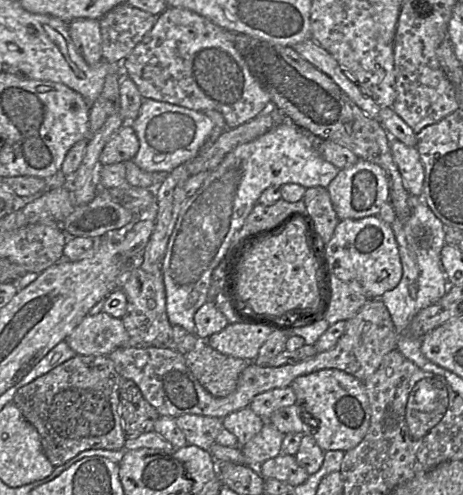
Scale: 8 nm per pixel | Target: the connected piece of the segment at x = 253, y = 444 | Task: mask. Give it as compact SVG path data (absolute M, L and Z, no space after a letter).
M268 420L251 440L240 447L244 465L258 468L263 462L281 454L281 443L285 434L277 430Z

